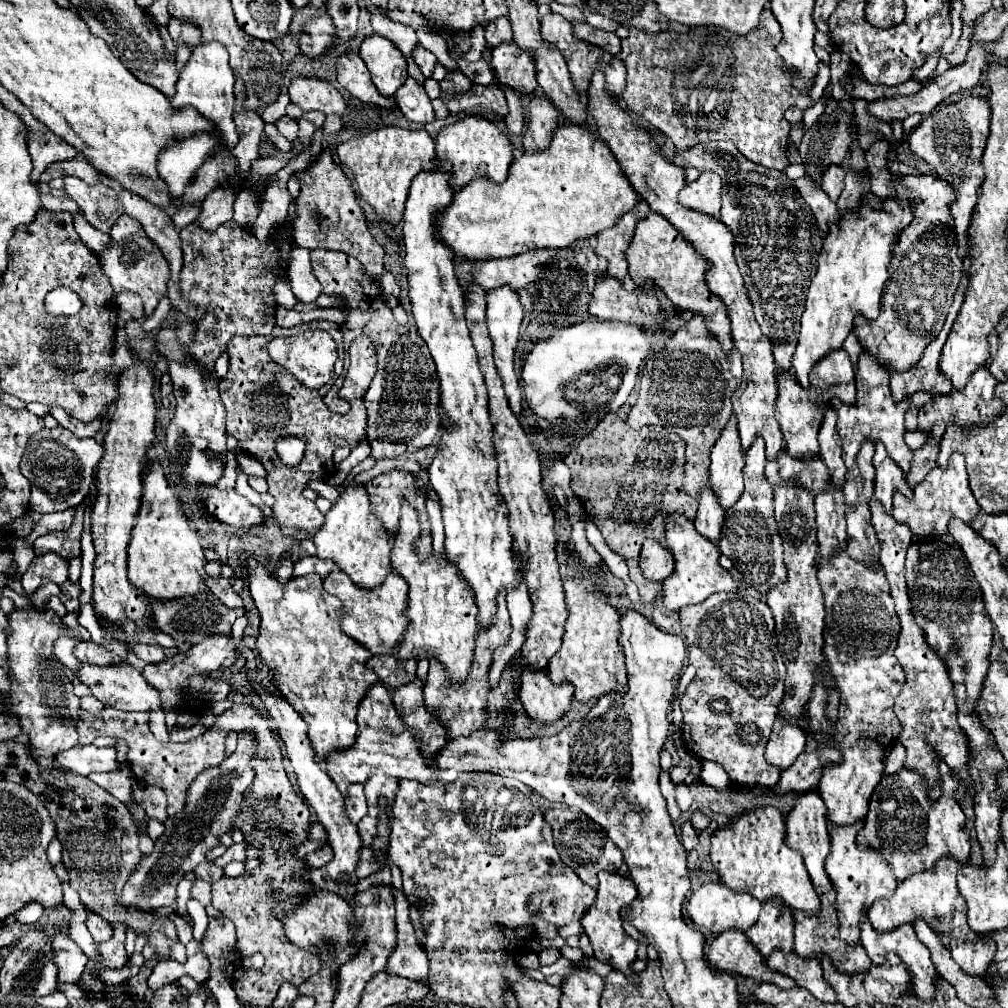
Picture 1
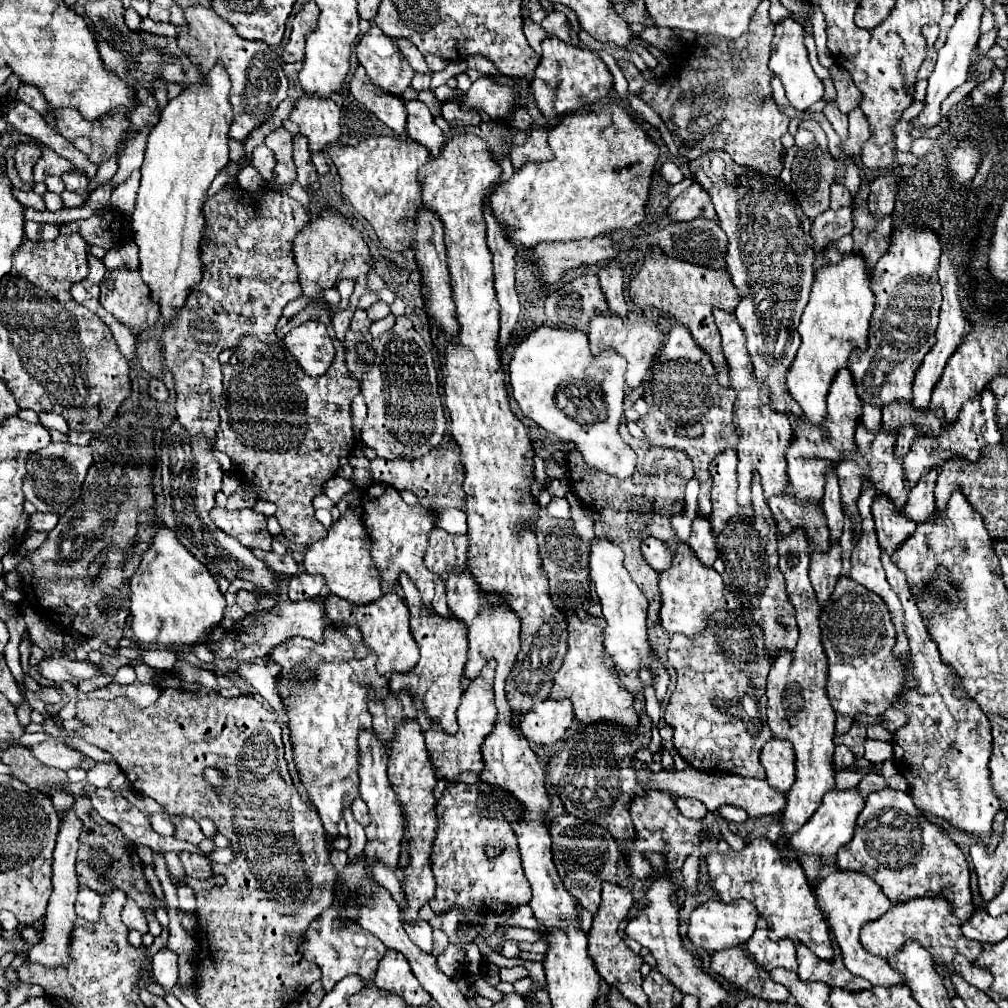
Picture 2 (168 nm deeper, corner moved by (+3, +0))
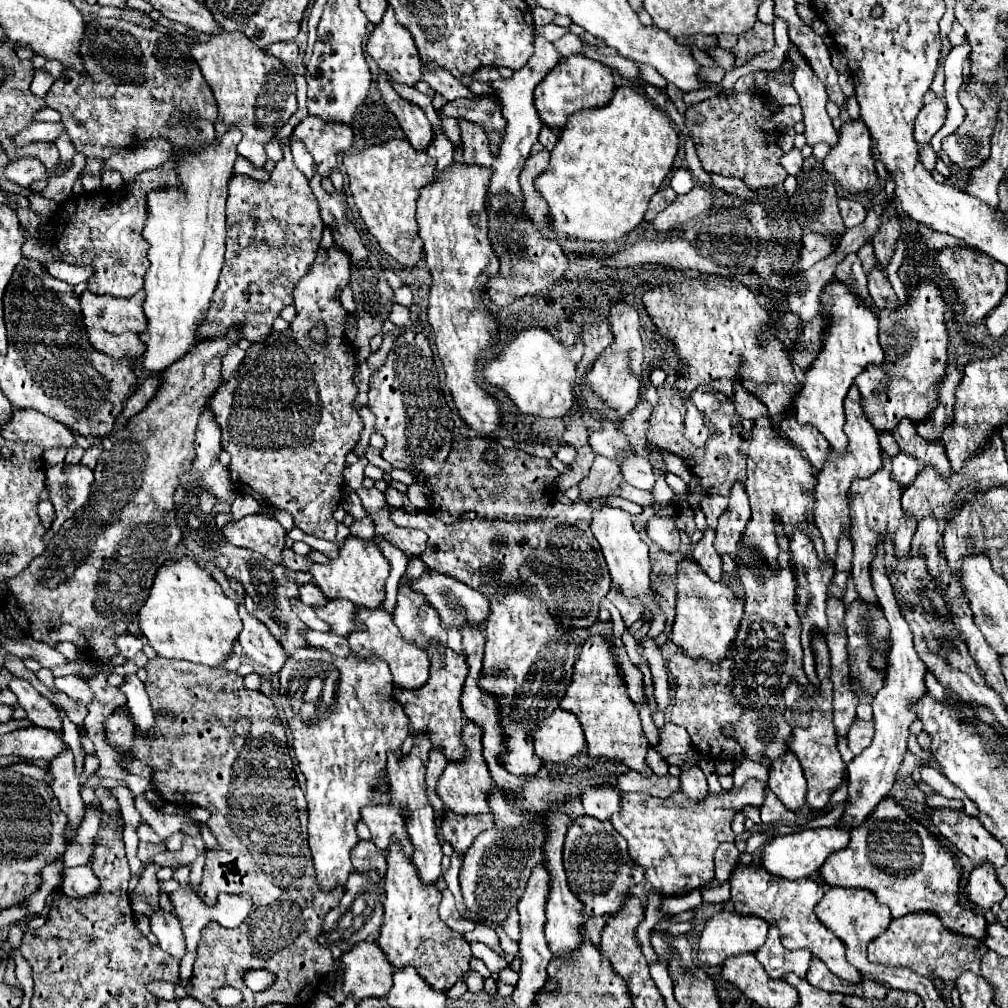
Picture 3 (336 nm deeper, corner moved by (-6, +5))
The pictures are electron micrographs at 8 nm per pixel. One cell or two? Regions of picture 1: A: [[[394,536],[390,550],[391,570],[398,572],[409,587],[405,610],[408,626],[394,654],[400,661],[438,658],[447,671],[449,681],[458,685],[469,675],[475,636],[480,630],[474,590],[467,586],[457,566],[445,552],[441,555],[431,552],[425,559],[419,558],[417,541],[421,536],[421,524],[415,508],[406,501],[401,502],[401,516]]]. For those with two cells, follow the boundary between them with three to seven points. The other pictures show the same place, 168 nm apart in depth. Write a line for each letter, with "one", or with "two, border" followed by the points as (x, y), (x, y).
A: one

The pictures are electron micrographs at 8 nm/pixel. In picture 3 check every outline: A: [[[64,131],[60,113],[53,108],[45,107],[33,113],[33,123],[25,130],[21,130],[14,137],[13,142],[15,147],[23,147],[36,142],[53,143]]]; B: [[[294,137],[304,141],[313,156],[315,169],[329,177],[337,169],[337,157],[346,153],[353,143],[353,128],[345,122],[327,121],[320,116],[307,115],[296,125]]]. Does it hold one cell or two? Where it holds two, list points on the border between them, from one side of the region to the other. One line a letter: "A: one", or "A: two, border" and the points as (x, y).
A: two, border (33, 121), (47, 122), (60, 123)
B: one

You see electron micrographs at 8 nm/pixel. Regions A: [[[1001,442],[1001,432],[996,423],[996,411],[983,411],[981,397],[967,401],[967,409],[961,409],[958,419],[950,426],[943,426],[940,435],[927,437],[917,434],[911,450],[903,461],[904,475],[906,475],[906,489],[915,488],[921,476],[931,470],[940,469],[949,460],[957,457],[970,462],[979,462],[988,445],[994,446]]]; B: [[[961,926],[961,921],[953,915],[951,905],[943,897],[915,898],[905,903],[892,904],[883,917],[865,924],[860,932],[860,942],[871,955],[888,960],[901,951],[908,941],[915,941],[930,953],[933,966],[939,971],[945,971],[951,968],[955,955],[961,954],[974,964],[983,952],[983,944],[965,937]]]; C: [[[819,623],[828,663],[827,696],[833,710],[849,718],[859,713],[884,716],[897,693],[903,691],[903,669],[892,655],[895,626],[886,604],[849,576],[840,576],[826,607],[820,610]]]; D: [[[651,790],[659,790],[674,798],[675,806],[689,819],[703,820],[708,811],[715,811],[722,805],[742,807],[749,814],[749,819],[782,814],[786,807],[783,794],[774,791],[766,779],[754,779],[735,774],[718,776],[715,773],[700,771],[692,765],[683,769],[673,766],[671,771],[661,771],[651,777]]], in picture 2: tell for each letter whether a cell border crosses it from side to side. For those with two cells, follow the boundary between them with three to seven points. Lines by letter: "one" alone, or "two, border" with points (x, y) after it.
A: one
B: one
C: one
D: two, border (674, 798), (687, 796), (698, 799), (708, 810)

